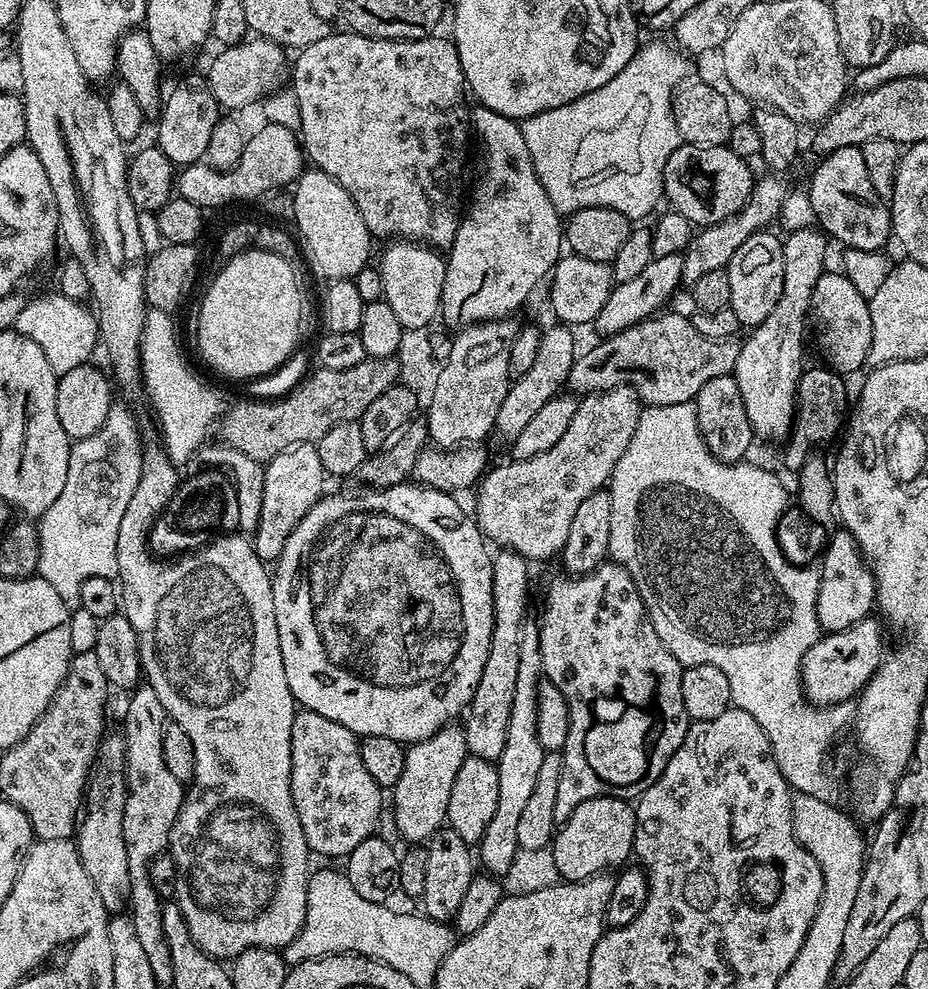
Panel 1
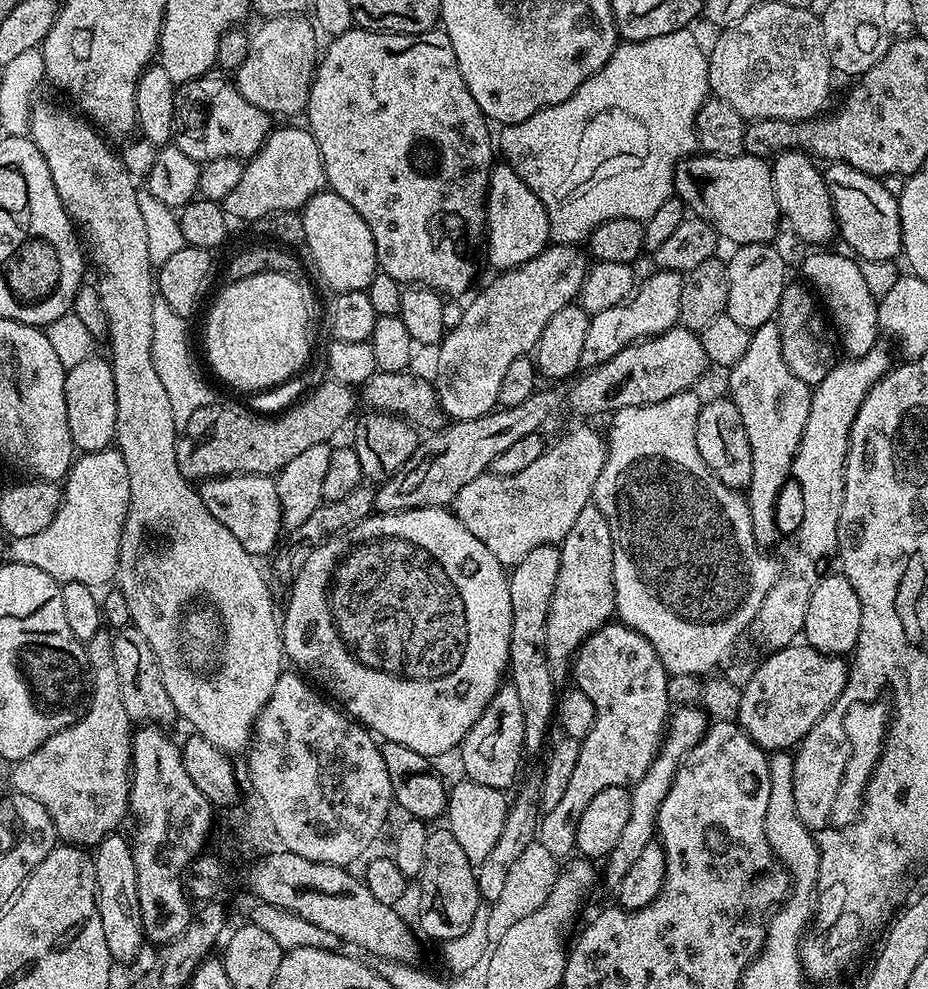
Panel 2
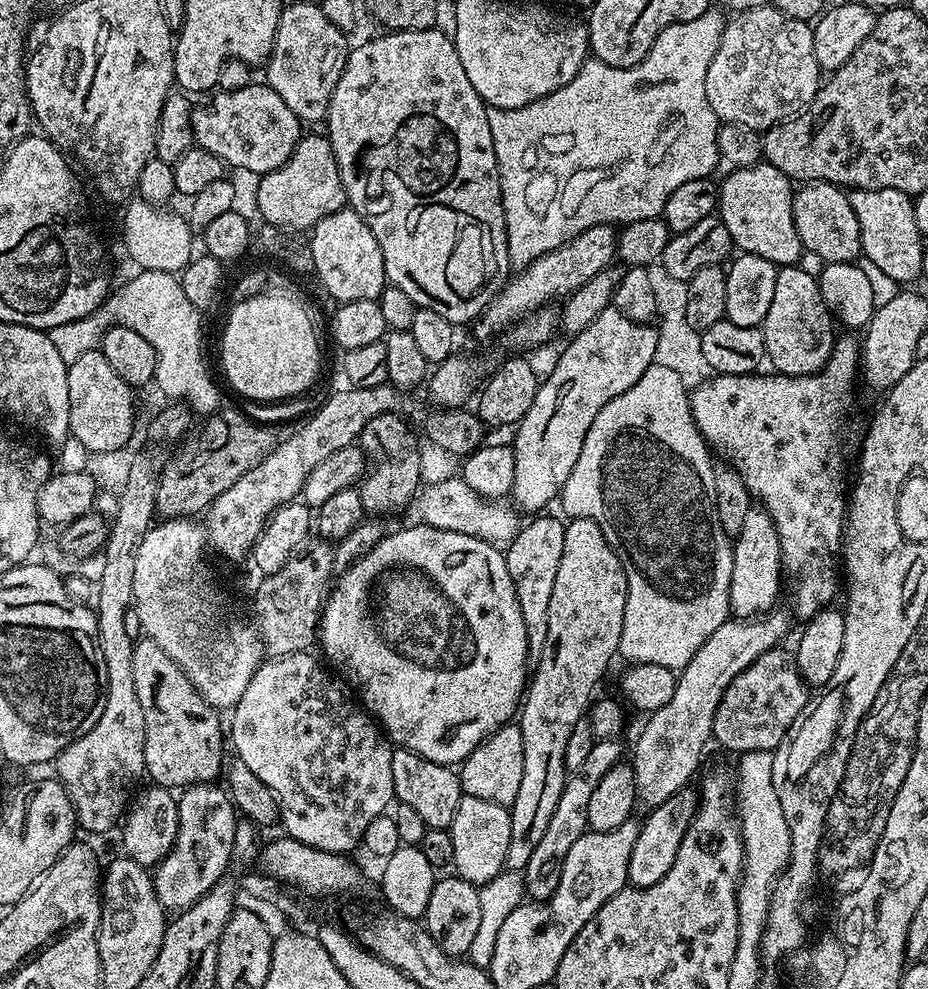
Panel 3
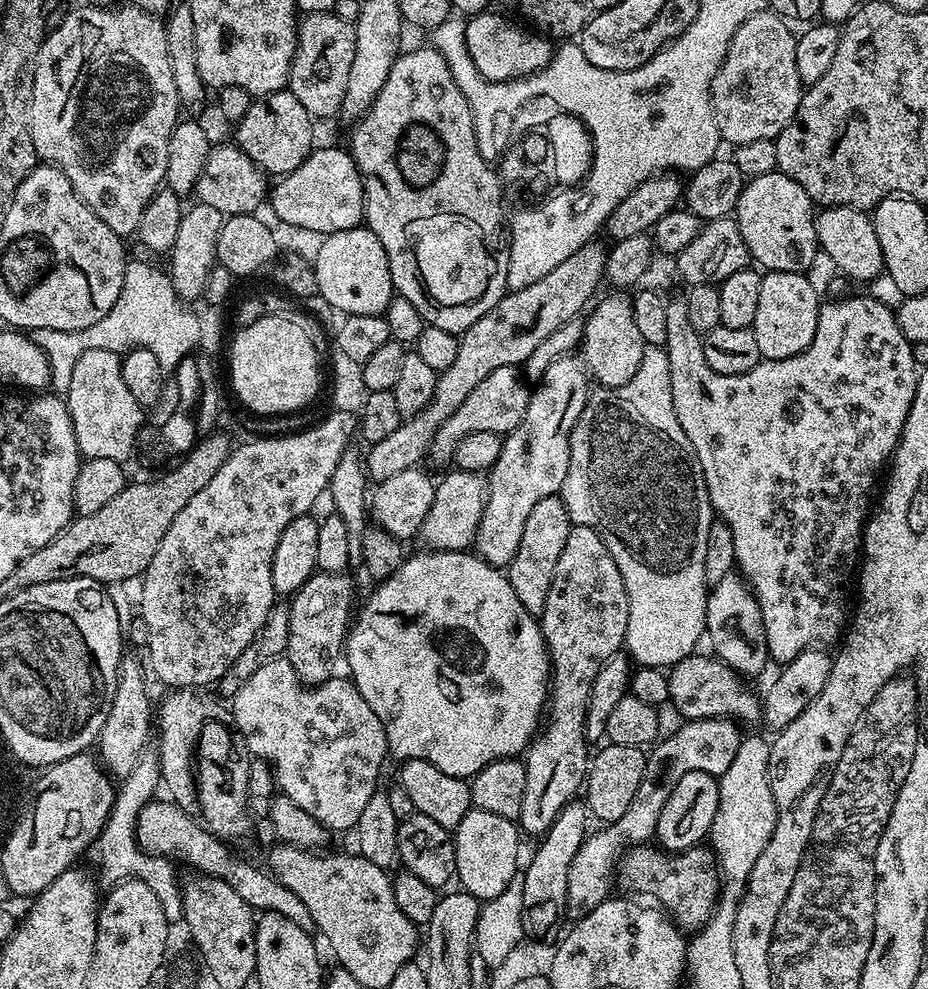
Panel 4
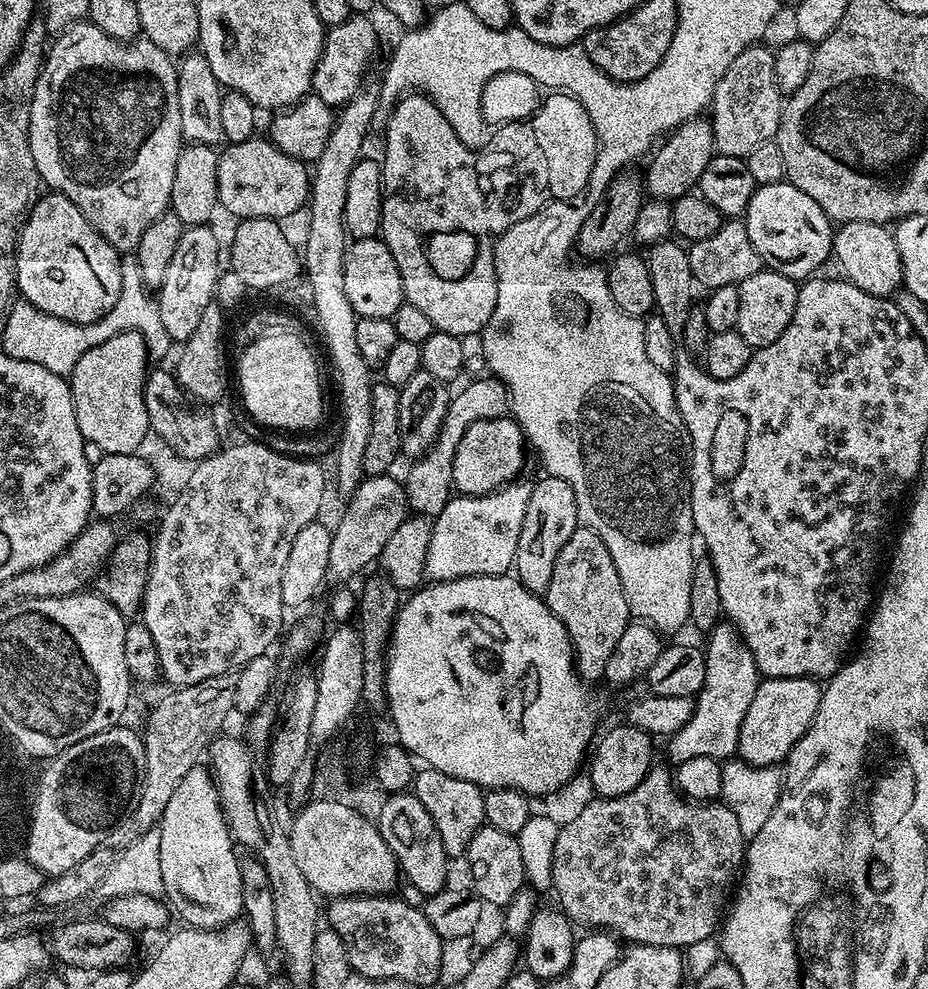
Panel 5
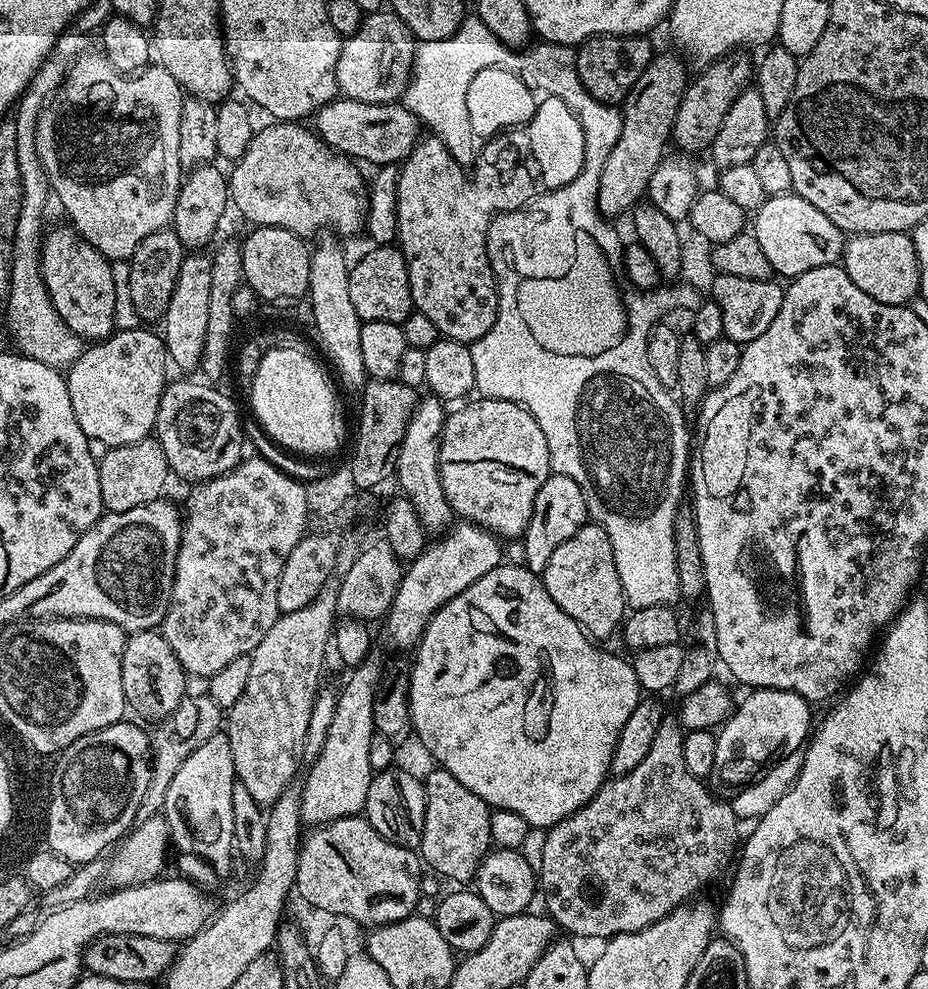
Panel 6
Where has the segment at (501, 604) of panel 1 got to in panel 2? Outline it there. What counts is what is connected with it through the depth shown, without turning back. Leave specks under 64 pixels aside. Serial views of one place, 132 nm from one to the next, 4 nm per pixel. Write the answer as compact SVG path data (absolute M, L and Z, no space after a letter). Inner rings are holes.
M511 682L501 684L499 690L490 698L486 710L482 710L482 716L466 734L458 749L460 764L464 767L463 775L474 782L482 782L482 786L494 786L495 788L511 789L510 786L516 780L520 772L520 759L526 756L524 751L524 739L522 738L522 702L518 702L518 690L514 690Z

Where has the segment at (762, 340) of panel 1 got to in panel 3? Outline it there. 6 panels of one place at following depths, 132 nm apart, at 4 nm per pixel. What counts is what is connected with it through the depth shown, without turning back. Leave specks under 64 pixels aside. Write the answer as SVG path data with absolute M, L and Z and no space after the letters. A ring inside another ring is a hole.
M754 506L742 522L742 530L732 545L733 576L730 578L730 612L736 618L760 618L773 611L780 596L782 565L780 563L780 539L770 514Z

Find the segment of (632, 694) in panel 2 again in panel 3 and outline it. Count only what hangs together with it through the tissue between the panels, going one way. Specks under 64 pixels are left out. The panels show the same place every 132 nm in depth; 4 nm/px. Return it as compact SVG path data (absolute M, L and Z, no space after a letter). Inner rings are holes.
M619 739L596 740L586 762L582 762L582 766L578 766L578 770L565 780L562 798L558 798L558 806L554 806L554 815L550 817L550 826L546 826L546 834L542 834L538 847L534 849L534 855L522 870L523 885L533 901L547 902L558 890L558 882L562 878L562 862L566 854L570 854L574 842L578 842L578 838L582 838L582 834L589 831L590 794L594 794L594 786L602 782L602 776L621 763L620 743Z

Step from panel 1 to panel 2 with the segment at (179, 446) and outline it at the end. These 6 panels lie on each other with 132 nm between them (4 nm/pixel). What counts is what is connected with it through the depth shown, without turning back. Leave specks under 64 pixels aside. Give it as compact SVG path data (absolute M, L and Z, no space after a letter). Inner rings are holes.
M158 302L154 306L154 342L152 343L152 357L154 370L158 370L158 378L162 378L162 386L166 386L166 395L170 397L170 406L174 410L177 425L188 423L190 414L202 406L213 403L214 396L196 365L196 356L192 353L192 340L188 337L189 321L185 317L174 314L170 306Z

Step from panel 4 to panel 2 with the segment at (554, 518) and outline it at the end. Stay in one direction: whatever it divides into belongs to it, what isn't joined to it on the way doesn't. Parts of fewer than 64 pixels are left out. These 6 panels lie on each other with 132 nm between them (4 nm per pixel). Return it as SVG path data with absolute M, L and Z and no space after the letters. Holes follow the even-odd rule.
M555 544L534 546L526 558L522 558L511 569L508 577L512 621L510 622L510 654L508 672L514 690L518 690L518 702L522 702L522 738L525 753L532 754L544 744L548 726L554 722L554 711L558 703L557 681L552 679L552 668L548 664L548 611L554 598L554 586L558 582L560 549Z

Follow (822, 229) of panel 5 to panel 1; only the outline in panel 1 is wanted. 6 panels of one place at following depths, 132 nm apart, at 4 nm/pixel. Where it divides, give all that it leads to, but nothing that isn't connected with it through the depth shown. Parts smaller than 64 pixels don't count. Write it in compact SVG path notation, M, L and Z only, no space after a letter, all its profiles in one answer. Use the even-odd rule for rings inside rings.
M681 143L674 154L670 154L670 162L666 162L664 171L664 195L665 201L669 200L671 211L682 214L694 226L707 226L728 220L745 204L752 196L754 175L750 169L749 161L743 160L734 150L726 146L694 146L693 144Z

